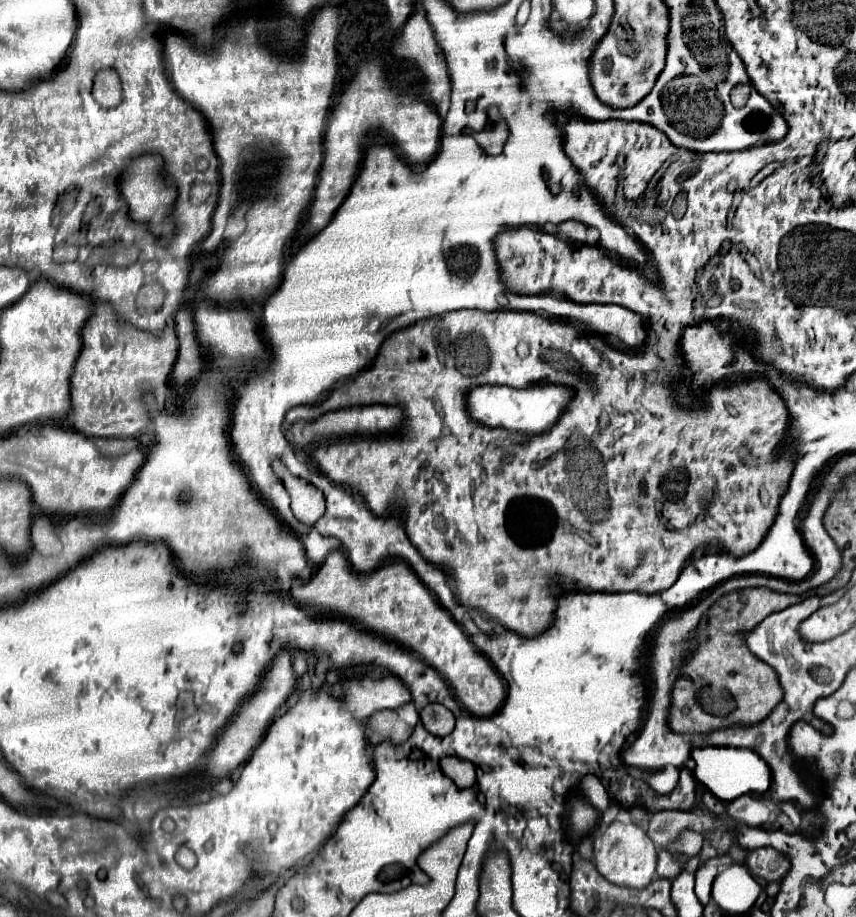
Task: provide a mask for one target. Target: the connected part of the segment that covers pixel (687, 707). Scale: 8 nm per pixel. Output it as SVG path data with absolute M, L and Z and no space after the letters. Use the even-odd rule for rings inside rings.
M743 589L721 597L709 609L707 637L697 641L699 647L689 659L689 665L697 663L697 667L683 667L683 673L687 673L687 677L693 681L693 695L703 687L715 687L729 693L735 709L727 715L711 715L699 703L683 703L683 707L671 709L669 725L675 733L711 733L731 725L755 725L775 709L777 701L783 701L783 689L779 685L775 669L771 669L765 661L761 661L747 649L743 635L755 629L755 625L759 625L773 611L781 611L785 607L789 607L789 595L775 593L771 589ZM699 665L705 665L701 673L689 671L701 669Z

